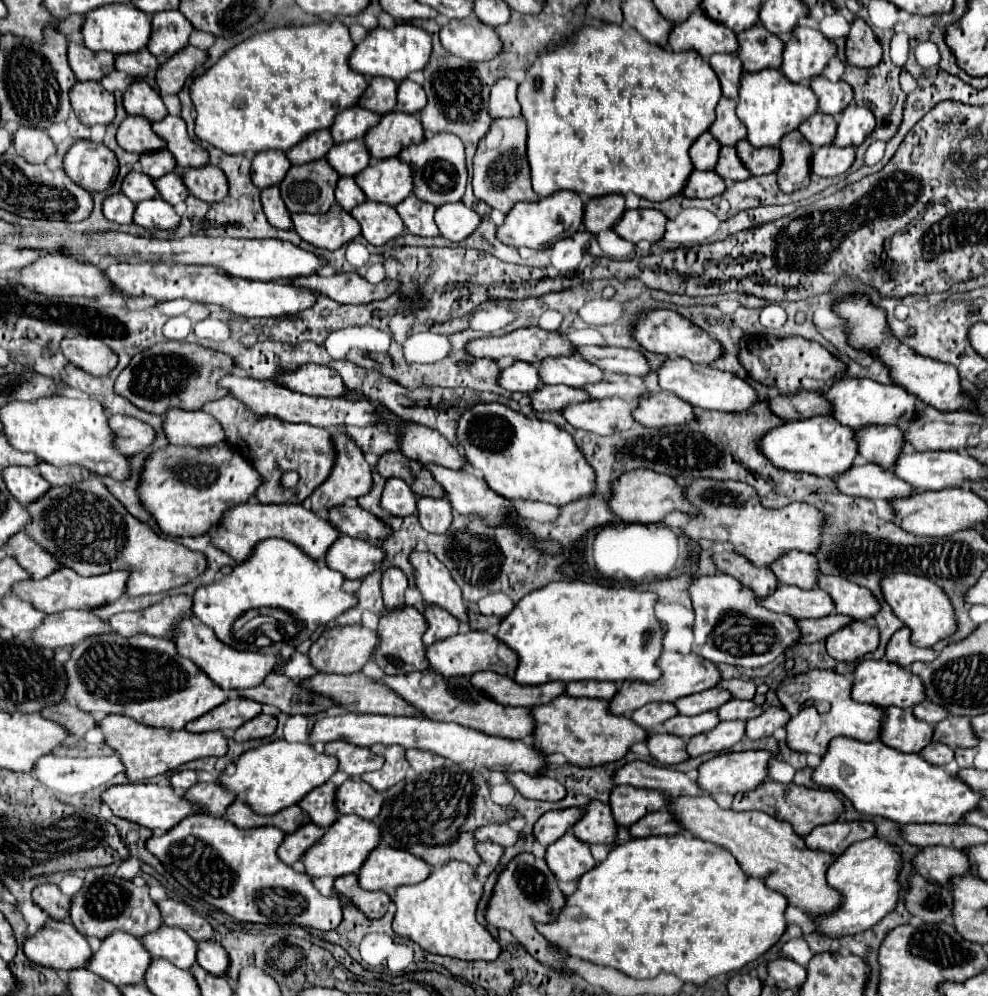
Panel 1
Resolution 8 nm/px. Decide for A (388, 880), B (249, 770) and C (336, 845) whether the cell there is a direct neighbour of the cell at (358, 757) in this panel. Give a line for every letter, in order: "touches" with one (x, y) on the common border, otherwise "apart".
A: apart
B: touches (334, 758)
C: apart

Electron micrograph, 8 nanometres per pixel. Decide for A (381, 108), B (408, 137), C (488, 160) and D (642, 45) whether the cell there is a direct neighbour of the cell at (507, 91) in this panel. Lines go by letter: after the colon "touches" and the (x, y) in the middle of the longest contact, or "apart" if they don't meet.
A: apart
B: apart
C: touches (508, 116)
D: touches (519, 100)

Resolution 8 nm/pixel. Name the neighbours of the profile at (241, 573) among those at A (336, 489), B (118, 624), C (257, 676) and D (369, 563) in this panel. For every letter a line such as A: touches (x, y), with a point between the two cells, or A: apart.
A: apart
B: touches (191, 604)
C: touches (217, 637)
D: touches (333, 569)

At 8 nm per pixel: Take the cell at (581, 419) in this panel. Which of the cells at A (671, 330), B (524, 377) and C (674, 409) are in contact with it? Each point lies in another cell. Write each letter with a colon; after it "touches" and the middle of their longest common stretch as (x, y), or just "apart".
A: apart
B: apart
C: touches (635, 409)

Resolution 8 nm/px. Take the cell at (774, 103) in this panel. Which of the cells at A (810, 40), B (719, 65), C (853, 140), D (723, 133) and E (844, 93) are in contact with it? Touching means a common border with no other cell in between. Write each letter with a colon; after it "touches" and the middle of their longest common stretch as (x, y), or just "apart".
A: touches (789, 79)
B: touches (740, 85)
C: apart
D: touches (740, 119)
E: touches (815, 95)

